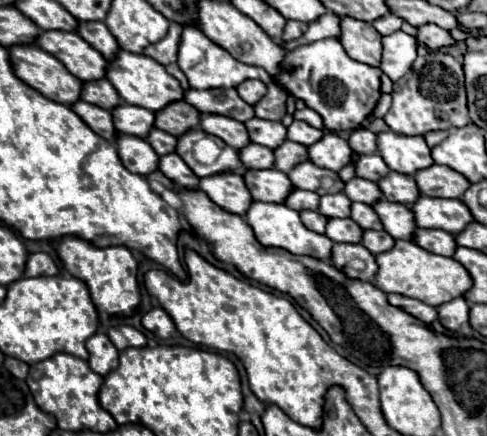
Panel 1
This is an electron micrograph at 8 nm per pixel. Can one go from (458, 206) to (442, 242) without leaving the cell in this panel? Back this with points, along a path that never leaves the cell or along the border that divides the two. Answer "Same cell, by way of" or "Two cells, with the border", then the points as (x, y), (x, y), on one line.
Two cells, with the border (419, 227), (427, 229), (440, 229), (444, 230), (444, 232), (449, 232), (450, 234), (455, 235)

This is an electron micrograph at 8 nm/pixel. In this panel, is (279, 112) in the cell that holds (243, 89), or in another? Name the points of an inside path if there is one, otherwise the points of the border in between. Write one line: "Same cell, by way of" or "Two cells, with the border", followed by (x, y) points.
Two cells, with the border (254, 107), (268, 93), (267, 85)

